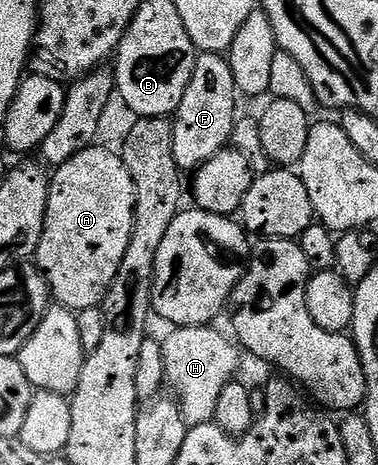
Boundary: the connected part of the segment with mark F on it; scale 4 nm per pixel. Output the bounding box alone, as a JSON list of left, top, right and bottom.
[172,52,238,171]

